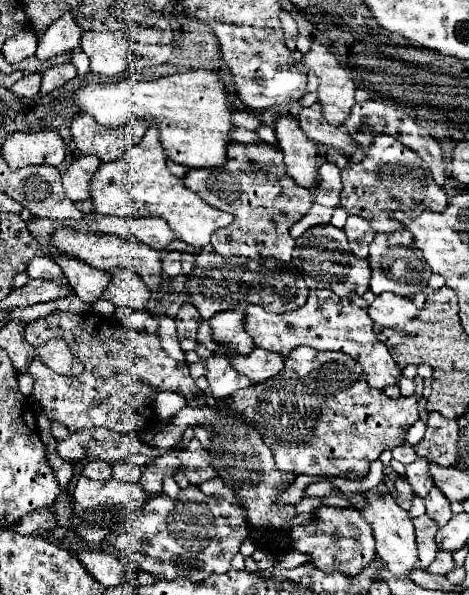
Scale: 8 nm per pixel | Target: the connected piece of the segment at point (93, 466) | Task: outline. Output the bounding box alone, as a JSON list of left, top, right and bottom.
[82,459,112,481]

